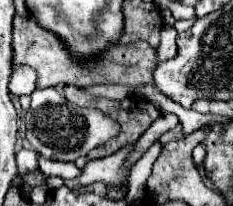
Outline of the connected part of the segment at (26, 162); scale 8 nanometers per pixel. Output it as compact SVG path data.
M22 149L22 151L18 151L18 153L16 153L16 163L18 163L18 167L20 167L22 173L28 173L28 171L32 171L32 169L38 167L36 153L30 151L30 149Z

